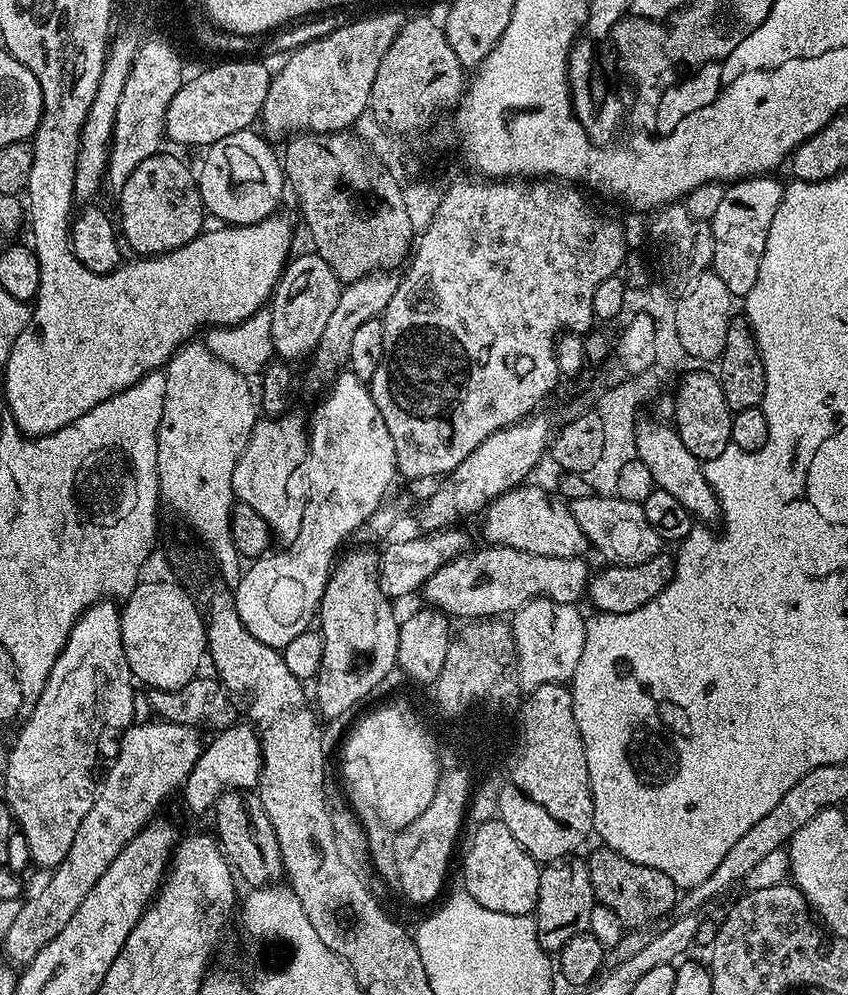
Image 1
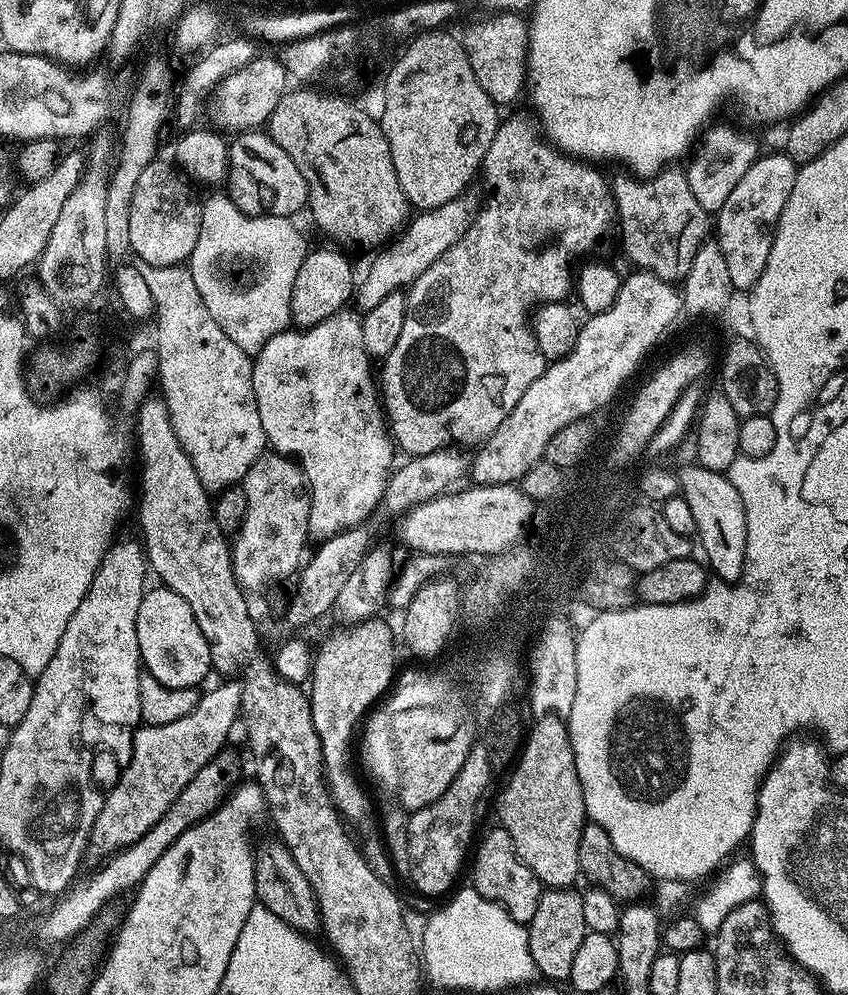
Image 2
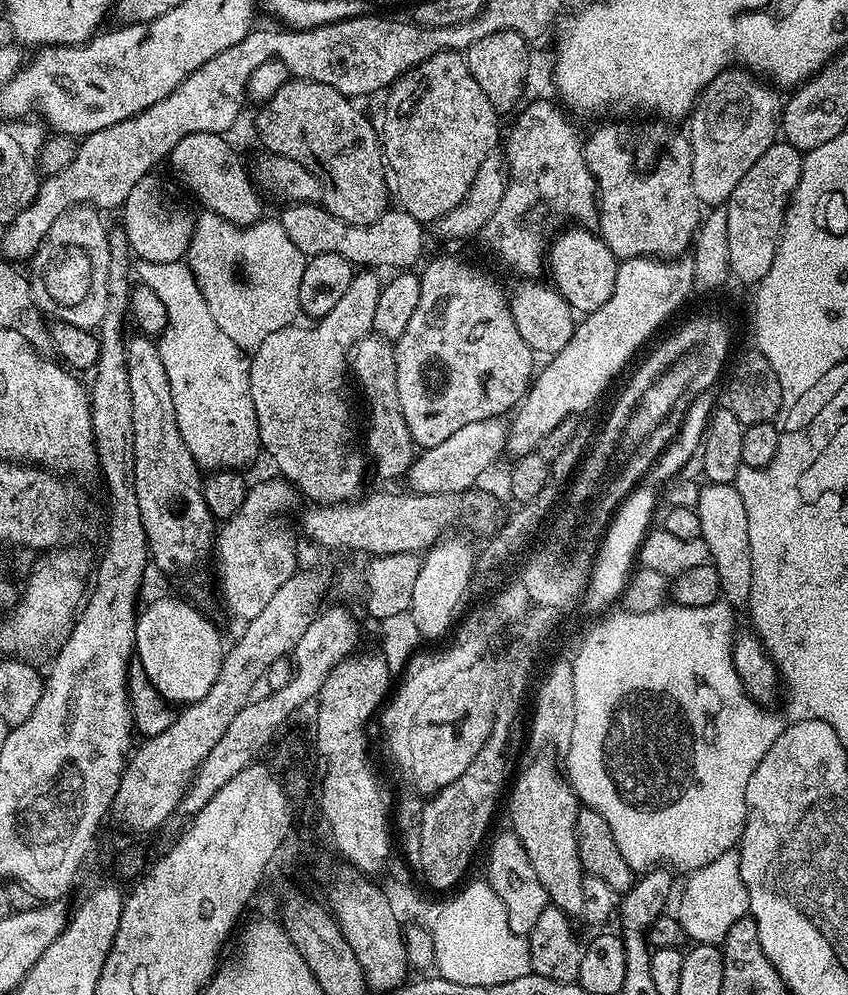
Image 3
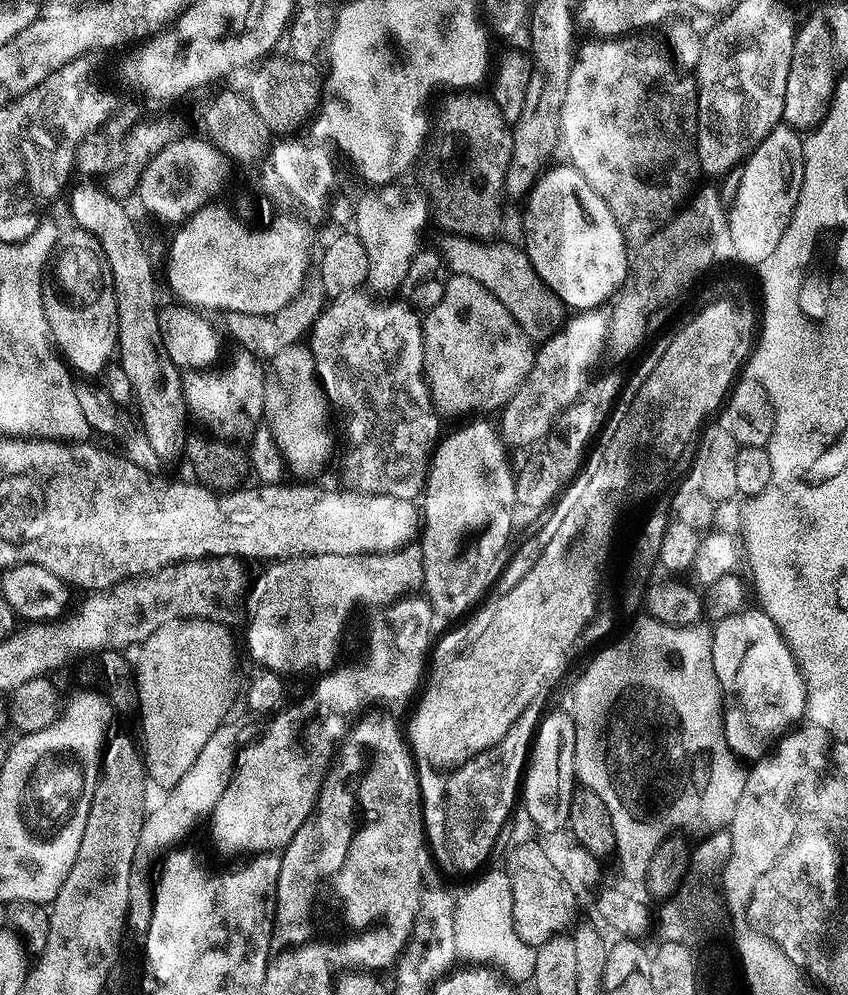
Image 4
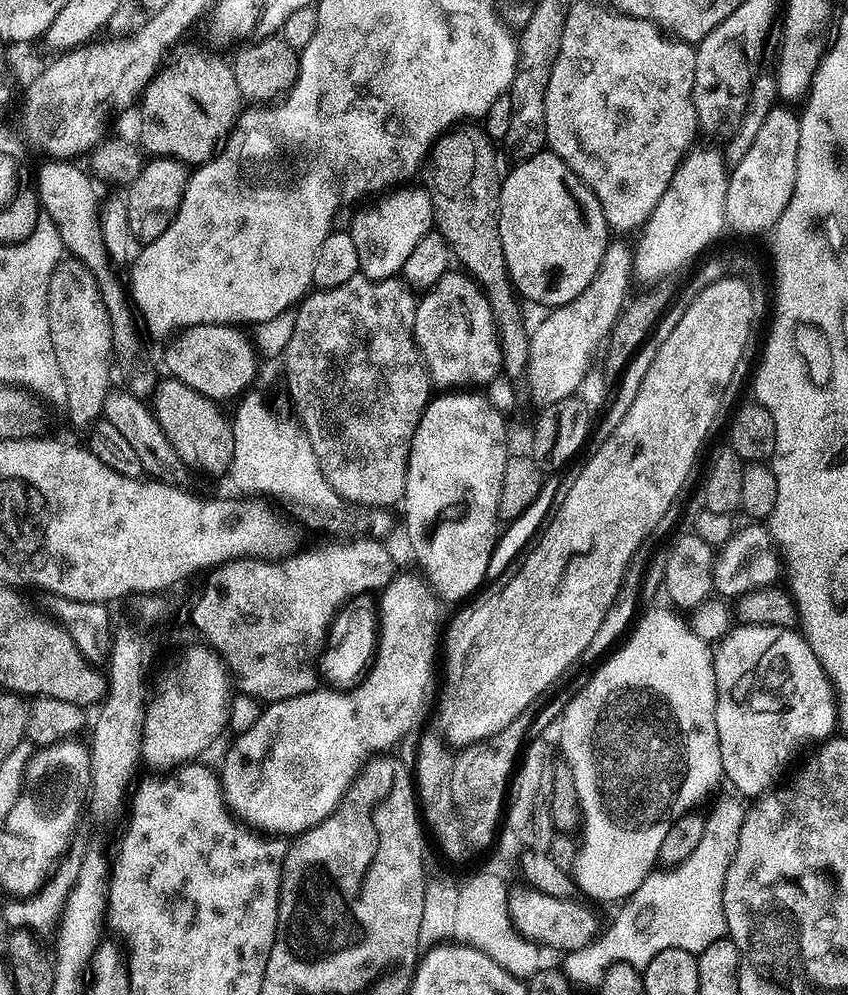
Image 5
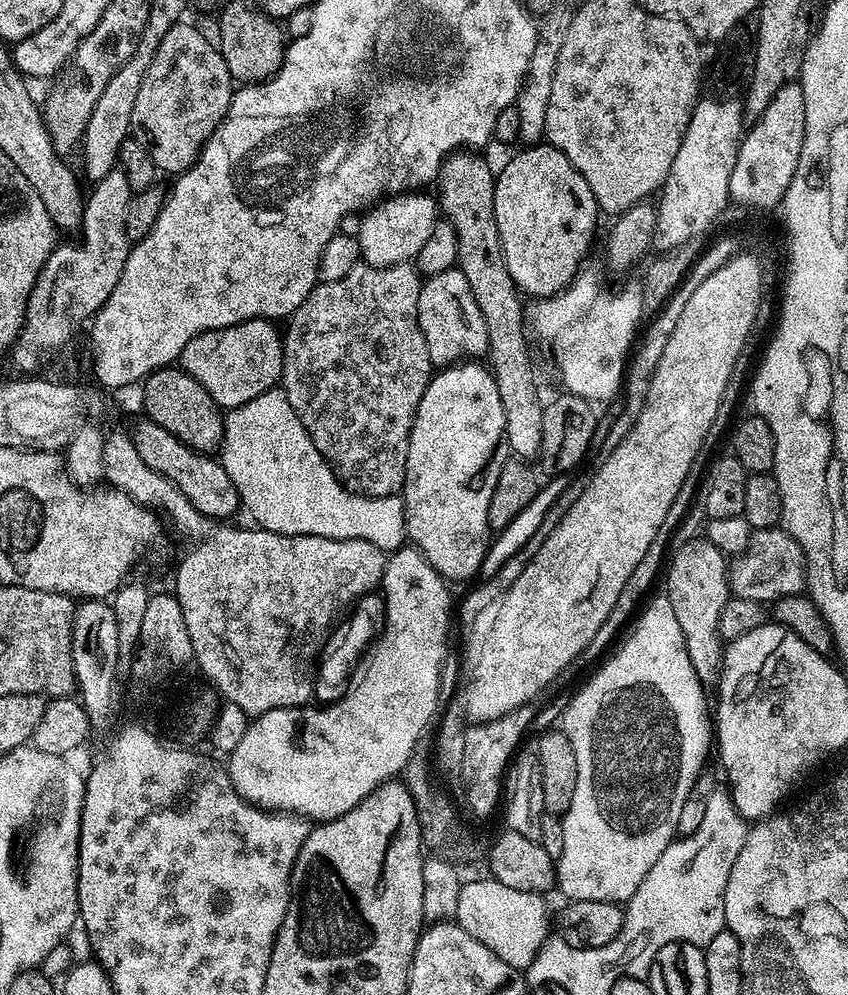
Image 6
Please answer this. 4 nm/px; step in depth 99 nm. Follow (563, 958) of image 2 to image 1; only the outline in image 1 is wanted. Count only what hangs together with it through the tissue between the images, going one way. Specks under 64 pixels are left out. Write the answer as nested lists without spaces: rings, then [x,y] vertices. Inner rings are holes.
[[[577,858],[569,859],[567,862],[552,862],[540,869],[540,881],[538,882],[538,902],[536,903],[536,910],[534,919],[536,922],[536,933],[538,934],[538,942],[544,947],[545,952],[549,954],[559,953],[562,946],[566,946],[566,942],[570,942],[570,938],[574,938],[574,934],[588,931],[588,923],[590,922],[590,910],[598,903],[594,890],[590,886],[590,874],[588,873],[587,863],[583,859]]]

